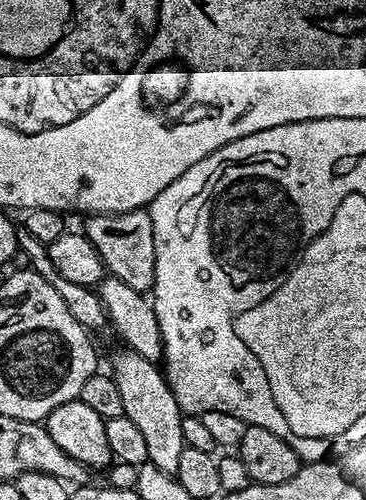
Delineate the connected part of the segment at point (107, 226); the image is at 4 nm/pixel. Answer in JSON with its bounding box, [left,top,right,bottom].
[85,208,157,294]

